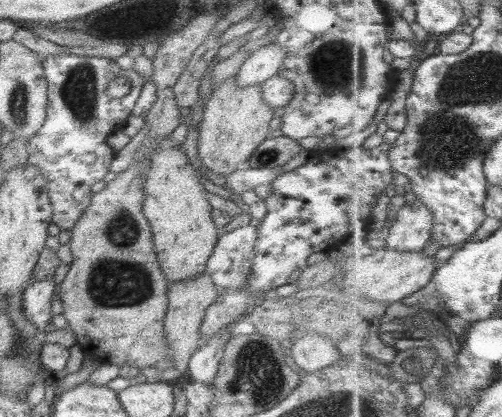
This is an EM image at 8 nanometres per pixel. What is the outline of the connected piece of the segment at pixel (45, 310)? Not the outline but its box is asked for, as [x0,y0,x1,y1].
[22,276,55,331]

